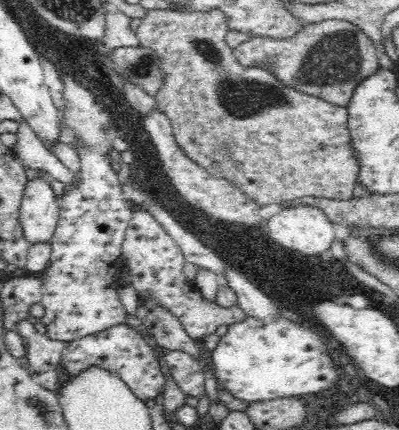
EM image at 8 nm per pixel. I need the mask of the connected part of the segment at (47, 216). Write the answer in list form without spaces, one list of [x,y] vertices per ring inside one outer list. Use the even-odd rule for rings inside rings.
[[[47,177],[26,182],[19,205],[19,227],[30,243],[47,243],[59,218],[60,195],[57,184]]]

